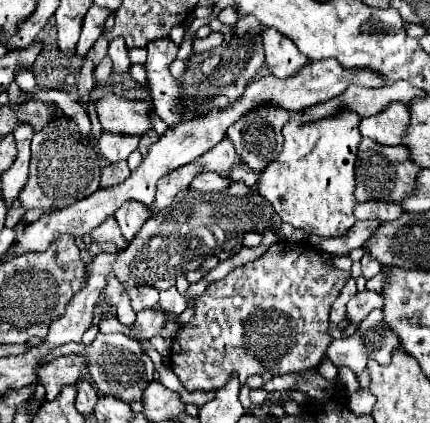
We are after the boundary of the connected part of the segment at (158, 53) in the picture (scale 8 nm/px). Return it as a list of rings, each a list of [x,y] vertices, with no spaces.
[[[169,38],[153,40],[147,44],[149,56],[145,62],[155,112],[169,128],[175,128],[185,112],[181,104],[183,94],[179,90],[181,82],[169,72],[171,62],[177,58],[177,50],[177,44],[173,44]]]

